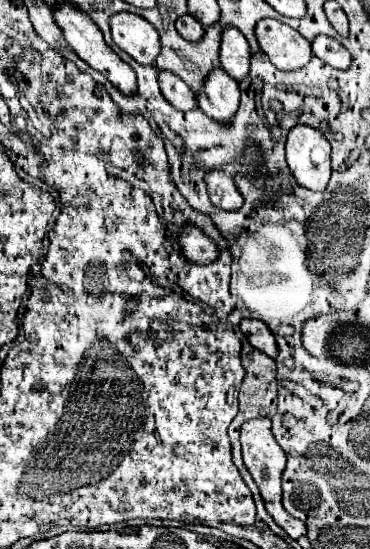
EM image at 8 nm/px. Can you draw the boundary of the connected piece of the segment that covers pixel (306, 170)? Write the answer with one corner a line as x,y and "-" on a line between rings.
294,126
286,140
286,160
300,182
308,190
324,190
330,180
330,142
312,126

